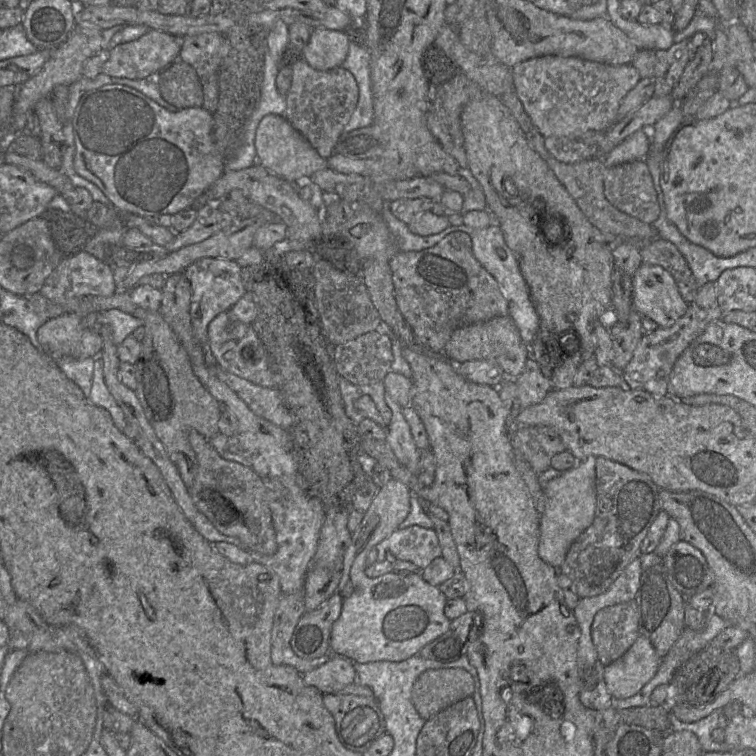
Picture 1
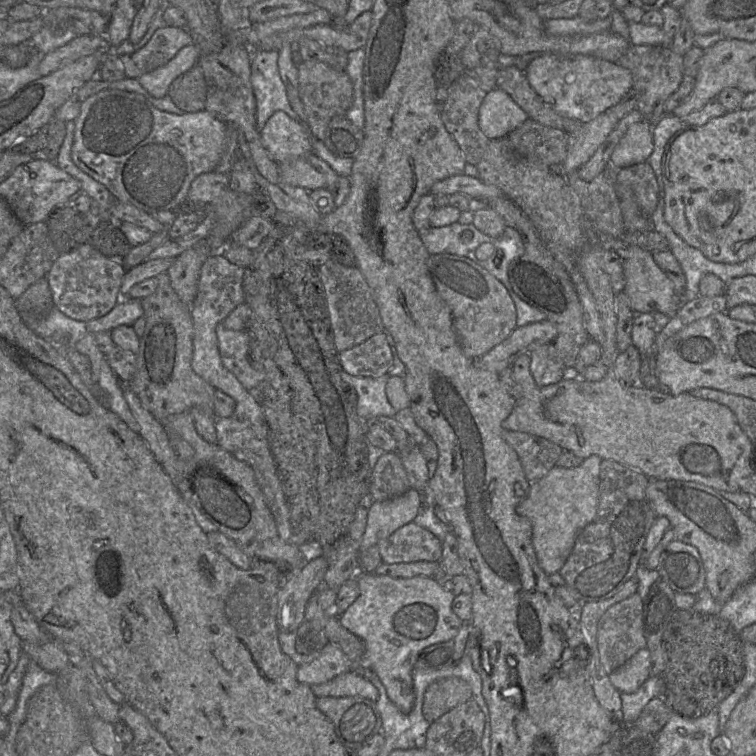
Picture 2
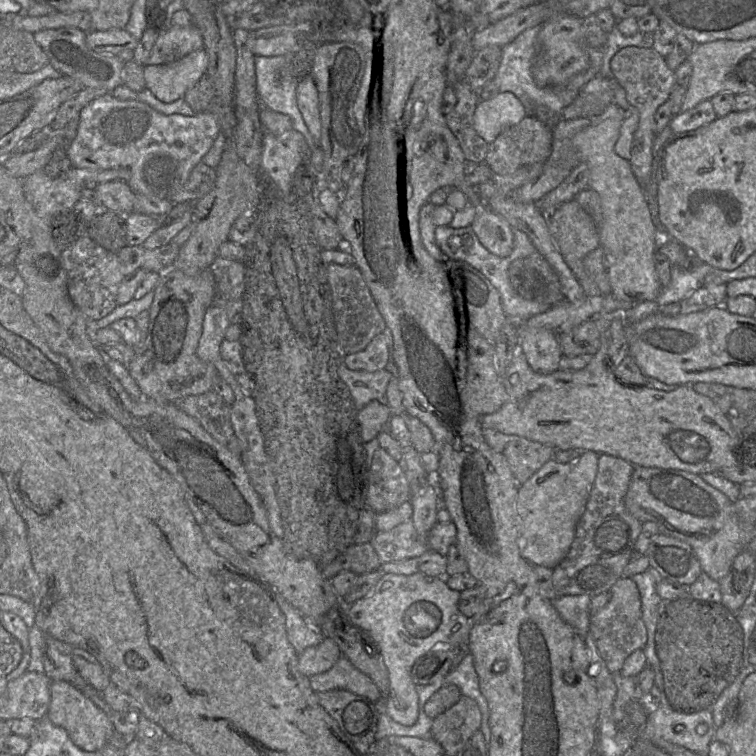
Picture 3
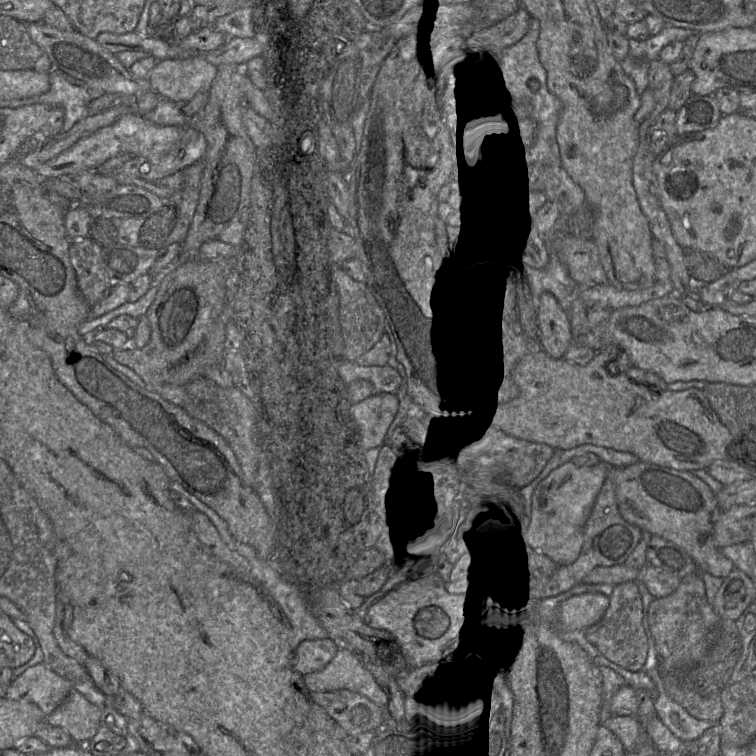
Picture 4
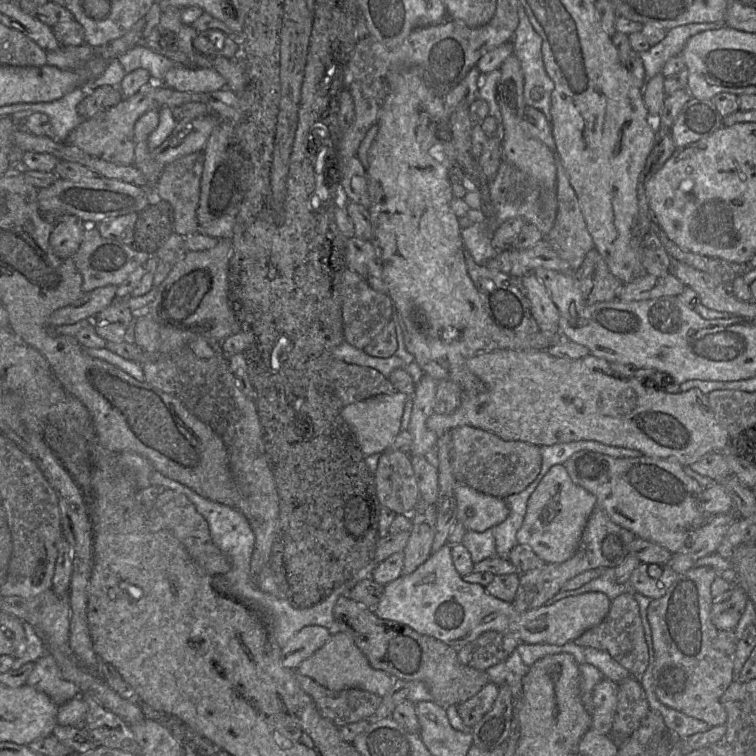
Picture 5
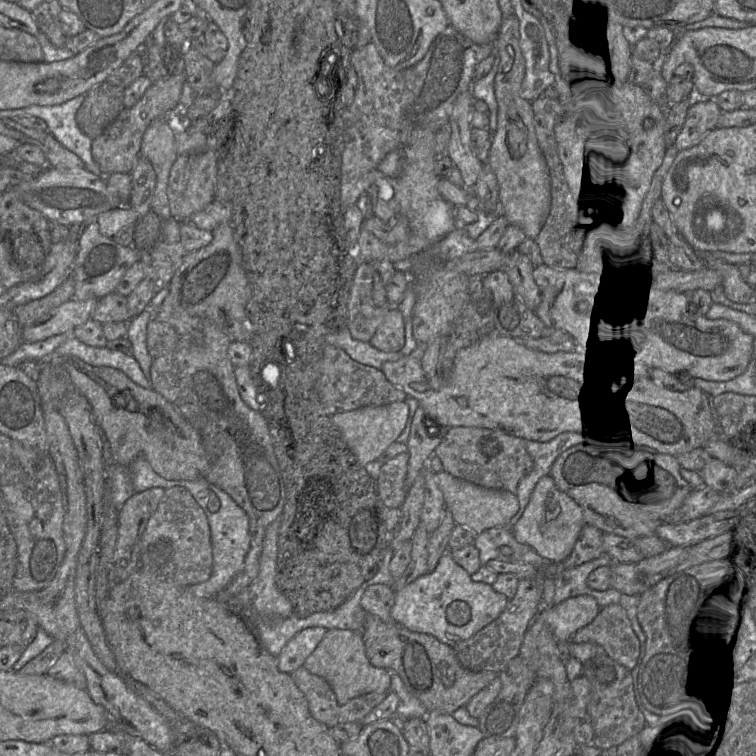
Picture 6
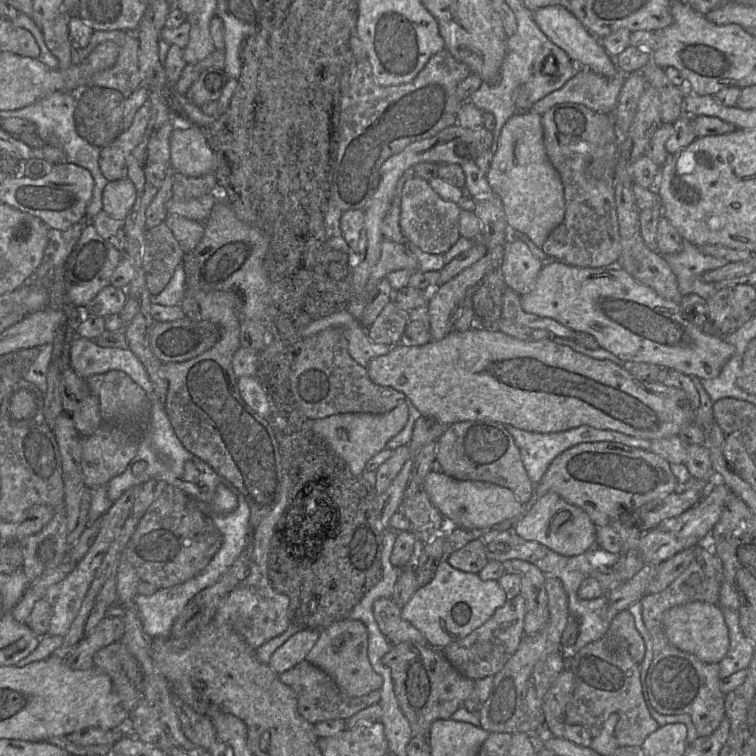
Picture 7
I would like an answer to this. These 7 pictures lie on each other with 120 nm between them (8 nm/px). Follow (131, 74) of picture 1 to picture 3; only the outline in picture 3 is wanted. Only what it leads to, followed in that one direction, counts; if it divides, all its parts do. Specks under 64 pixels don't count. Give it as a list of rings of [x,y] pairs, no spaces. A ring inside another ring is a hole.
[[[171,26],[158,33],[153,48],[144,62],[146,65],[158,65],[175,61],[190,52],[203,49],[203,37],[195,26]]]

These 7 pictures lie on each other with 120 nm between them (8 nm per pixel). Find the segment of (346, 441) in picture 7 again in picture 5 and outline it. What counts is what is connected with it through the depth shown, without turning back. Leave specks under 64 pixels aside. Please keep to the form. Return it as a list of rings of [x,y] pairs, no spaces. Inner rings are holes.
[[[396,391],[392,394],[380,394],[343,407],[342,418],[352,427],[365,456],[390,450],[391,444],[401,432],[405,404],[410,397],[413,396]]]

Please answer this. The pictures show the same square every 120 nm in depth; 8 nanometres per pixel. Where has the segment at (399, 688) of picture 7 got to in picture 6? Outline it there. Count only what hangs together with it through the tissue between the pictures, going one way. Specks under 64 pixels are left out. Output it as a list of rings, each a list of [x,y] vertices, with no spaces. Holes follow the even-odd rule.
[[[369,613],[366,614],[361,635],[369,662],[377,668],[392,669],[401,678],[407,691],[415,696],[428,712],[452,714],[498,677],[497,673],[491,671],[474,672],[465,669],[458,661],[453,647],[440,642],[432,635],[413,632],[396,623],[383,622]]]

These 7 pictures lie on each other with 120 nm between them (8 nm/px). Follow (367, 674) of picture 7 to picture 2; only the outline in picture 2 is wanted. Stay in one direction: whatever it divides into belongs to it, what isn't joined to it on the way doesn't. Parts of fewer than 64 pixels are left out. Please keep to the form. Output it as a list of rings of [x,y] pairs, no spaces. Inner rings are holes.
[[[351,669],[331,680],[310,685],[316,697],[320,696],[353,696],[362,697],[376,702],[379,692],[373,683],[361,673]]]

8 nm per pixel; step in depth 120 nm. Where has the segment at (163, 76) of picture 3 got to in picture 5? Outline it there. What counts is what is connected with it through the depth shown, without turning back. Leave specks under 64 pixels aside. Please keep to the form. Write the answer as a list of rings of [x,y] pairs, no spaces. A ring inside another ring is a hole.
[[[176,65],[168,70],[162,84],[182,92],[212,92],[227,87],[226,80],[215,68],[183,65]]]

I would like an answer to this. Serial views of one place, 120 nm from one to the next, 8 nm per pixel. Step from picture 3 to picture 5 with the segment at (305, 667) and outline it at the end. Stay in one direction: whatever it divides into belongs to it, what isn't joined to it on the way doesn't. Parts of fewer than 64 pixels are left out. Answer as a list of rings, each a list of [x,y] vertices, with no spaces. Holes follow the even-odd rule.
[[[318,625],[302,628],[288,640],[282,649],[282,666],[296,670],[304,660],[312,656],[328,641],[332,632]]]

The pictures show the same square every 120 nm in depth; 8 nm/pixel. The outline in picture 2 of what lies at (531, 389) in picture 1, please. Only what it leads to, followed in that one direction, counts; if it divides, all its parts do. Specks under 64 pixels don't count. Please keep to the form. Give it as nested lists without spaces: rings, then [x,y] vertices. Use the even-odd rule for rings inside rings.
[[[552,343],[540,345],[530,351],[530,371],[540,387],[556,384],[568,375]]]

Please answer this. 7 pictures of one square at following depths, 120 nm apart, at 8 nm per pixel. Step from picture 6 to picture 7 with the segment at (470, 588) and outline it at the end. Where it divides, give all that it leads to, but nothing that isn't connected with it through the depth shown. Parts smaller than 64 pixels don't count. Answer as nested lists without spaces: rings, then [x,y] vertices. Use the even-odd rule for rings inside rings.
[[[442,560],[432,580],[416,589],[400,616],[417,628],[430,646],[442,649],[482,626],[506,601],[506,593],[497,581],[483,581],[477,574],[455,569]]]

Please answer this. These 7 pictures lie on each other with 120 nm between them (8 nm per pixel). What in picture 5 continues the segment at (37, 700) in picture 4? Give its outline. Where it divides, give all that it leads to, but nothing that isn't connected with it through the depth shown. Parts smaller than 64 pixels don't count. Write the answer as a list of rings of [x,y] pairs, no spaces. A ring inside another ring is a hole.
[[[45,654],[35,661],[26,685],[45,693],[58,706],[81,696],[79,688],[63,678],[55,658],[50,654]]]

